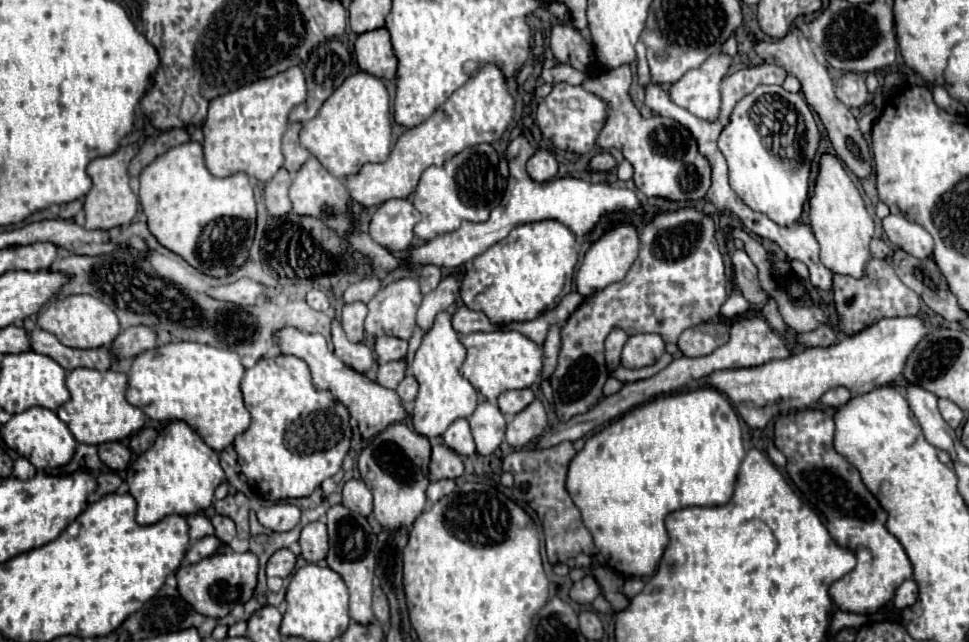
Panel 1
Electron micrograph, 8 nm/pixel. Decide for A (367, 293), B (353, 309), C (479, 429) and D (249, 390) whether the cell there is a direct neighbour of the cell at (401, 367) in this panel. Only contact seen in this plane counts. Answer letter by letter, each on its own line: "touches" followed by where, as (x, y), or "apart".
A: apart
B: apart
C: apart
D: apart

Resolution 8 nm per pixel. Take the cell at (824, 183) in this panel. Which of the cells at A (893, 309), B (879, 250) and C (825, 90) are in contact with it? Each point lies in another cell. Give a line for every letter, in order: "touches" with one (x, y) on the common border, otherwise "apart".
A: touches (852, 275)
B: touches (869, 246)
C: touches (840, 159)

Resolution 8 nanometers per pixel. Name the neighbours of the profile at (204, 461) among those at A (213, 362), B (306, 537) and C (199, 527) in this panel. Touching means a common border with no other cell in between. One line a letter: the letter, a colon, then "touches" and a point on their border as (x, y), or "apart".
A: touches (195, 431)
B: apart
C: touches (197, 512)

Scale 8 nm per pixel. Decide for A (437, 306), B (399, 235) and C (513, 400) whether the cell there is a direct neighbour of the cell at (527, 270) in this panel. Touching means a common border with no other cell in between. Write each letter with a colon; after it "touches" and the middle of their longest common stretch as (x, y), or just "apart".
A: touches (459, 288)
B: apart
C: apart

